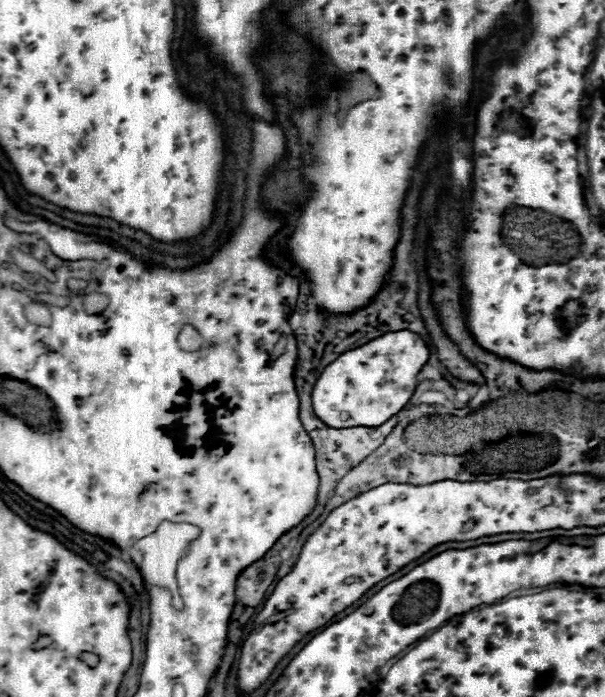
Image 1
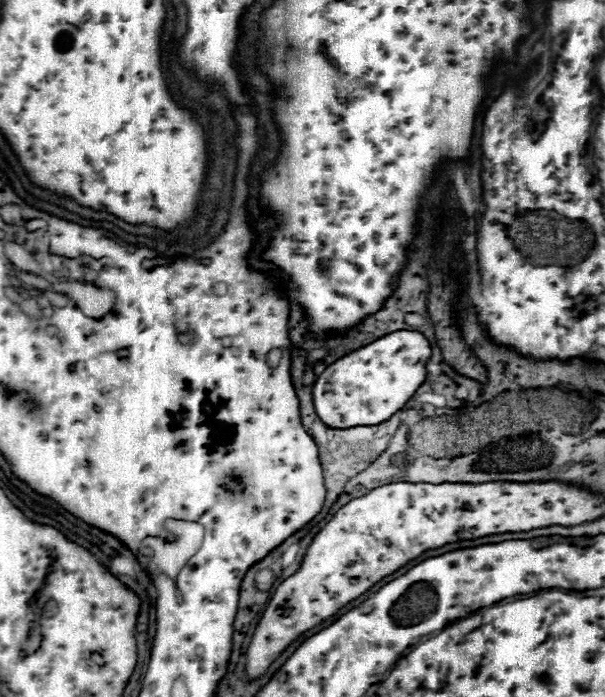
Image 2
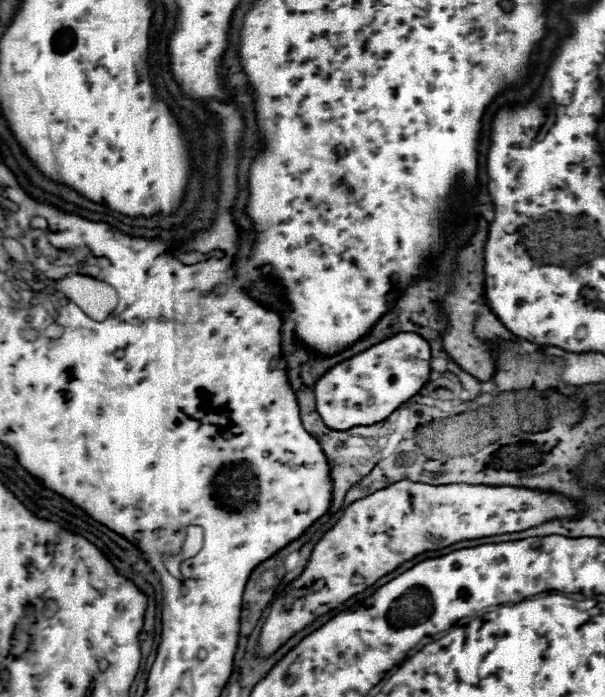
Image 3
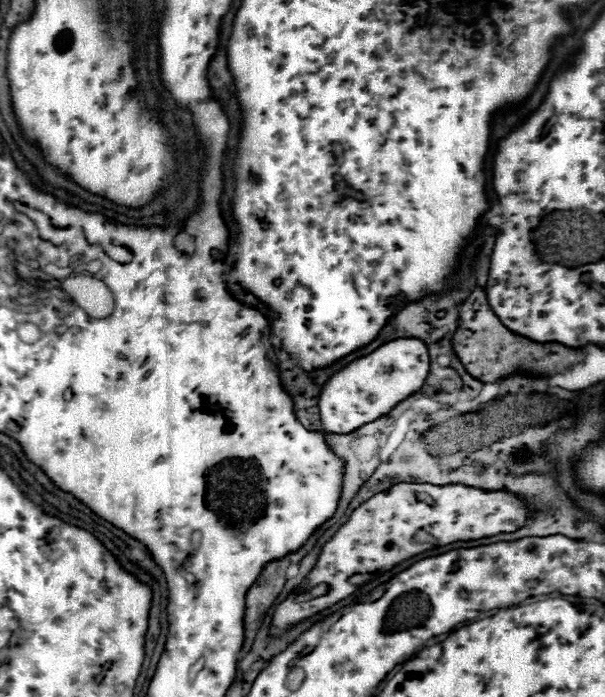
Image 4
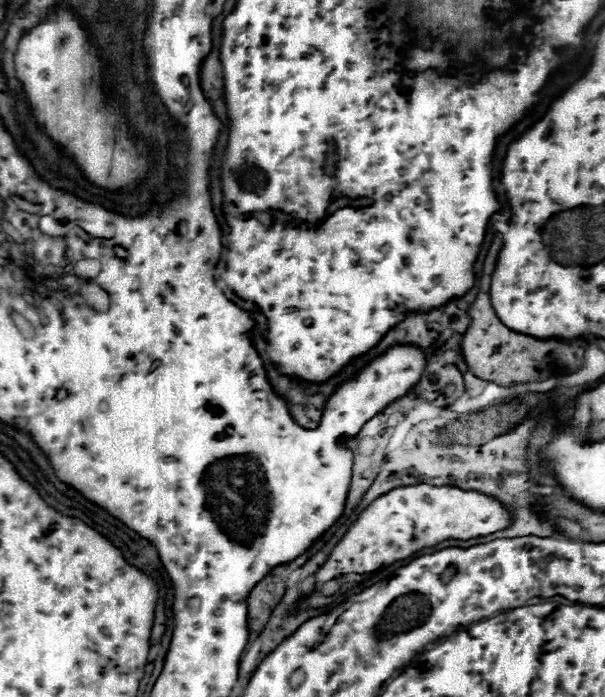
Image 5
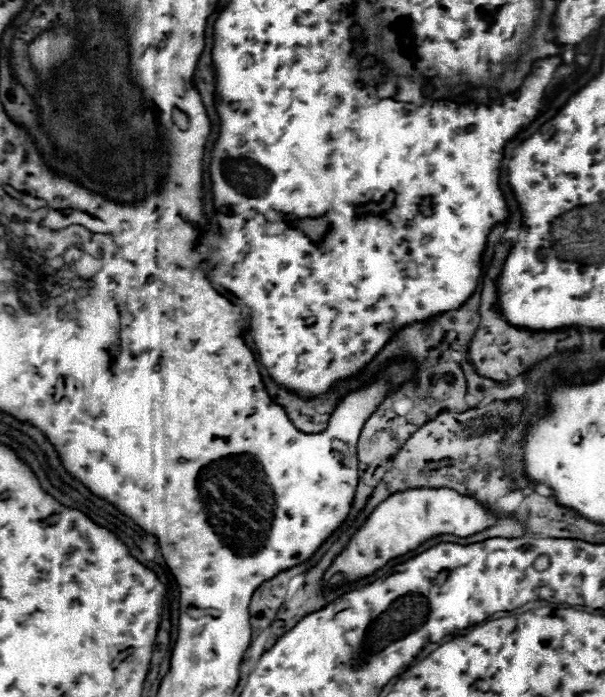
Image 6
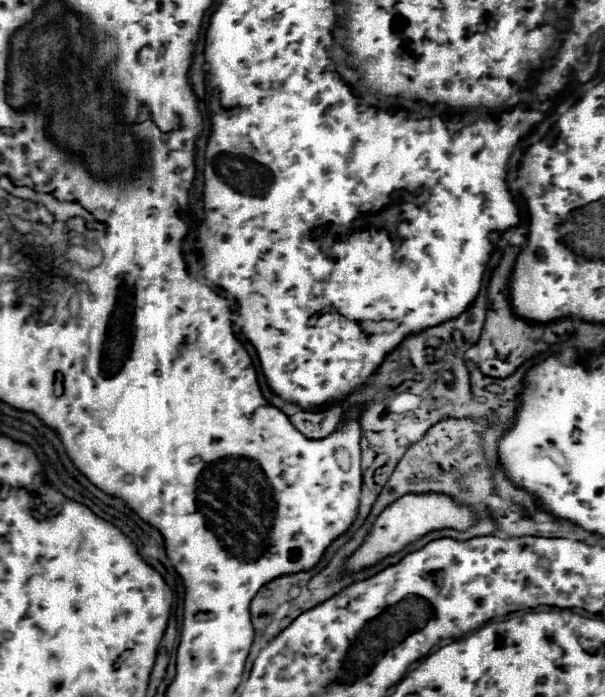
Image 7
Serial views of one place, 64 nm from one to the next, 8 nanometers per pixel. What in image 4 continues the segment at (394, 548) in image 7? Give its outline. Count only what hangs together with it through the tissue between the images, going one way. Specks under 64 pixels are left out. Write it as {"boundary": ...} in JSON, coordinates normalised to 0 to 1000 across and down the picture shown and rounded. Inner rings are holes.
{"boundary":[[[661,692],[651,700],[628,706],[592,726],[582,735],[579,746],[536,780],[522,812],[506,826],[509,835],[502,844],[512,846],[536,835],[542,838],[542,849],[516,861],[496,864],[476,858],[460,867],[450,890],[450,907],[463,910],[476,898],[499,892],[582,852],[588,846],[588,841],[575,835],[582,824],[638,821],[664,803],[674,803],[721,783],[817,769],[823,763],[850,763],[869,749],[873,740],[876,735],[869,723],[840,706],[807,706],[764,694],[714,697]]]}

